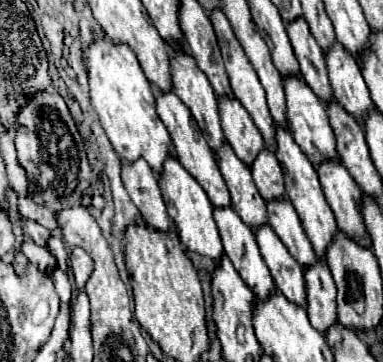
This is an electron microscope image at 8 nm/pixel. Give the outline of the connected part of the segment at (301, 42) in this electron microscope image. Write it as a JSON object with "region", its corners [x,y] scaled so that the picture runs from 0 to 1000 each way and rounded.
{"region":[[[781,44],[749,61],[749,94],[765,127],[770,160],[781,171],[781,199],[791,204],[791,215],[802,215],[802,232],[812,238],[812,249],[822,249],[822,260],[833,260],[833,271],[854,282],[869,249],[864,249],[864,232],[854,227],[854,193],[843,193],[843,138],[817,105],[796,50]]]}

